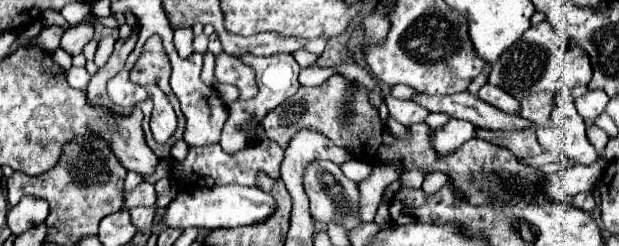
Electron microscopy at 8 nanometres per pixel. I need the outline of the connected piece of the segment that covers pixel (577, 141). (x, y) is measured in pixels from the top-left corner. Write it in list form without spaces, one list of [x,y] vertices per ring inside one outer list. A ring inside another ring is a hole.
[[[571,92],[555,94],[551,126],[563,132],[561,152],[569,160],[573,160],[575,164],[593,164],[599,158],[597,150],[591,146],[591,142],[585,136],[585,124],[573,106]]]

